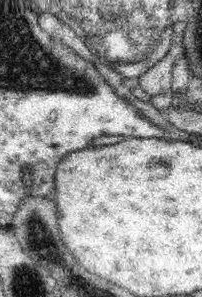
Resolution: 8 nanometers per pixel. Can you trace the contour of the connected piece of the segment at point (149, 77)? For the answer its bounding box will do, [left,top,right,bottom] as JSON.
[138,45,181,96]

